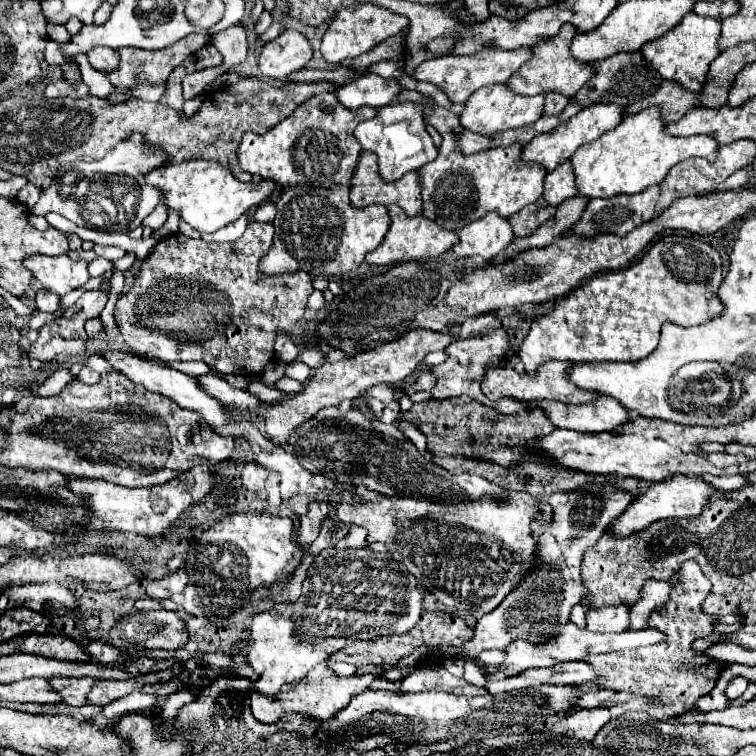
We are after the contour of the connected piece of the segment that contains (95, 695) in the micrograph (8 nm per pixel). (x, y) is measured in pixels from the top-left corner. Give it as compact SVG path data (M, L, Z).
M99 680L99 684L93 686L93 690L89 690L87 696L87 704L97 704L97 706L105 706L111 704L135 690L141 690L145 684L139 680Z

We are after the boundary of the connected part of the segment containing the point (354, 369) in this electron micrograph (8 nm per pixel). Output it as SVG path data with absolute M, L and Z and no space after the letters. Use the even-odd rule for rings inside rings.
M417 328L375 350L361 352L353 358L345 358L335 364L331 364L331 362L321 364L315 370L315 374L307 378L307 382L303 384L303 390L299 394L285 396L281 402L277 402L275 406L271 406L263 412L267 438L277 446L285 446L289 440L289 432L295 430L297 426L301 426L303 422L311 420L321 408L339 406L343 400L353 400L353 398L361 396L365 390L369 390L371 386L381 384L381 382L385 382L385 384L403 382L405 378L415 374L417 366L429 352L445 350L449 346L449 342L453 342L453 338L447 332L431 332L431 330Z

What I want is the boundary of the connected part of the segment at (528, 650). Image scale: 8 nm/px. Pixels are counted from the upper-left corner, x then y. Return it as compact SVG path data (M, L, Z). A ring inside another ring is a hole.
M567 620L567 624L559 630L559 634L555 634L547 642L533 644L533 642L515 638L505 648L505 660L503 660L503 664L499 664L499 668L505 670L507 676L515 676L515 674L519 674L527 668L535 668L535 666L553 666L553 664L561 664L561 662L581 660L587 654L605 654L605 652L613 652L613 650L629 650L629 648L651 646L651 644L659 644L659 642L661 642L661 632L649 630L649 628L647 630L635 630L635 632L621 632L621 634L597 634L597 632L581 630L571 620Z

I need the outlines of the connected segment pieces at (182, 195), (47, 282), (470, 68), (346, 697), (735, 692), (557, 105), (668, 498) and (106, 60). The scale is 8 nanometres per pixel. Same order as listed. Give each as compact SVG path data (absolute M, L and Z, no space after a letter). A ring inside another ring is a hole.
M187 160L179 164L169 164L163 168L153 170L147 176L147 182L153 186L161 186L165 190L165 204L181 214L181 218L191 224L195 230L203 232L215 232L231 222L235 222L239 216L243 216L249 208L259 206L261 202L269 200L277 184L273 180L261 180L259 184L245 184L239 182L227 166L211 160Z
M67 254L61 256L29 256L25 268L49 290L65 296L71 290L81 288L89 280L87 262L71 260Z
M529 46L525 48L513 48L513 50L503 50L503 48L487 48L477 54L469 56L441 56L433 60L425 60L419 64L417 72L413 74L415 80L425 80L435 86L439 86L447 98L455 104L465 104L467 98L479 90L481 86L489 84L505 84L529 58L533 56L533 50Z
M323 661L317 664L313 670L309 670L309 674L303 680L283 684L279 693L272 696L259 693L254 683L249 697L251 698L251 711L255 719L264 724L277 723L284 714L292 712L306 714L315 719L325 721L346 707L354 696L369 689L370 684L377 676L377 674L368 673L361 677L356 677L355 674L353 676L353 665ZM324 668L331 669L336 674L336 678L322 680L322 670Z
M737 676L737 678L733 678L733 680L727 684L727 688L725 688L725 696L727 696L729 700L735 700L735 698L739 698L739 696L747 690L747 686L749 686L749 680Z
M549 92L545 94L545 114L553 114L553 112L561 112L567 106L569 98L557 92Z
M683 474L669 476L669 478L661 480L661 482L655 482L655 484L647 486L647 488L643 488L639 492L639 496L625 508L625 512L615 522L609 524L609 530L617 538L623 538L623 536L631 536L631 534L647 530L657 520L675 518L675 516L679 516L679 518L695 518L697 514L701 514L701 510L705 508L705 502L709 502L711 494L717 494L717 490L713 490L709 484L705 484L699 478L683 476Z
M96 46L92 48L88 53L88 60L91 66L97 70L97 72L103 72L103 74L109 74L111 70L115 72L117 66L119 66L119 53L117 50L113 50L106 46Z

